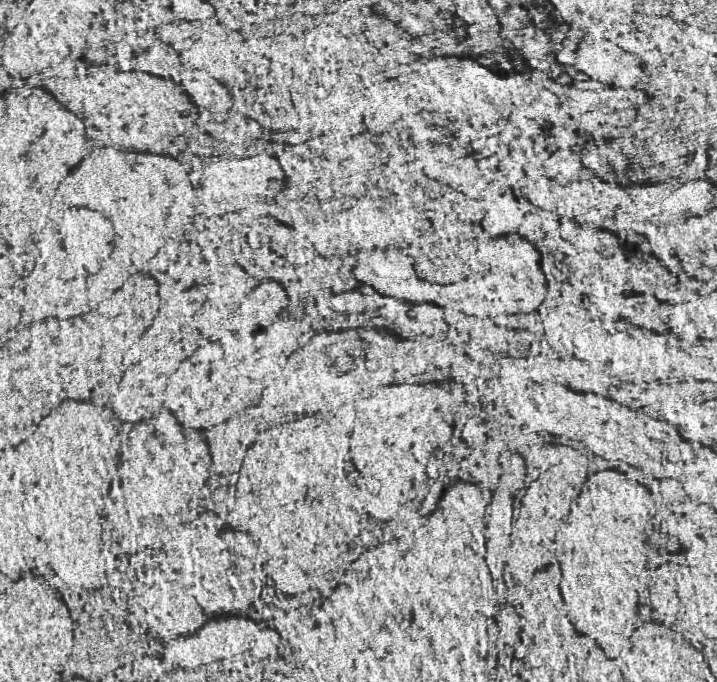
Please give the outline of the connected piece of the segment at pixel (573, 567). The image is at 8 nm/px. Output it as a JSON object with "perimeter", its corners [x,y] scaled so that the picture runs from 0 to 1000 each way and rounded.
{"perimeter":[[[835,688],[819,699],[799,740],[799,749],[771,782],[771,826],[782,843],[782,867],[788,875],[794,908],[810,931],[824,934],[849,960],[858,960],[866,952],[877,949],[883,913],[891,899],[888,890],[891,840],[905,820],[902,796],[911,782],[911,767],[914,767],[911,729],[891,708],[883,708],[869,694]]]}

